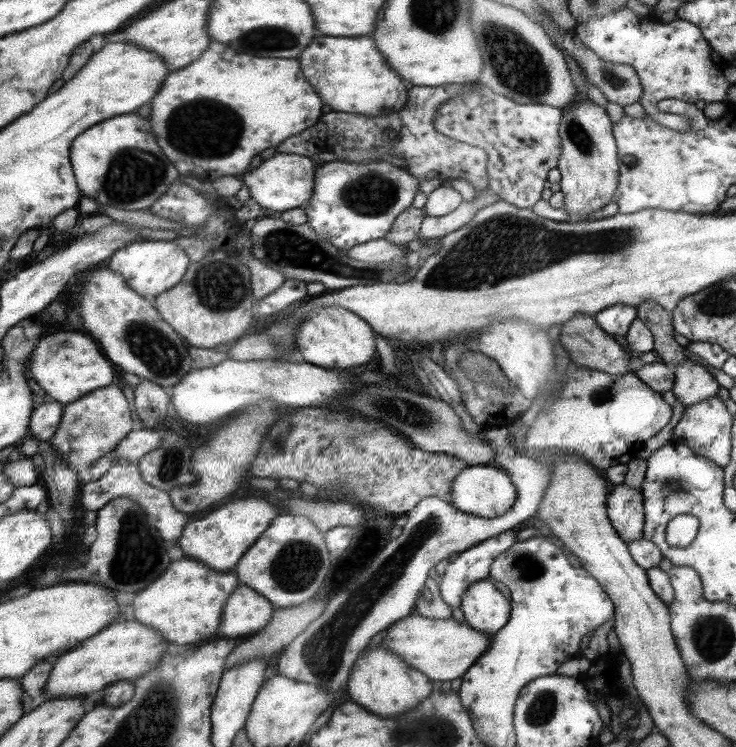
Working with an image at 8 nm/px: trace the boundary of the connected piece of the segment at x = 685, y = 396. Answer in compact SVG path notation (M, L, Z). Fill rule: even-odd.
M691 359L680 361L674 368L675 381L672 392L684 408L704 399L717 396L720 385L714 375Z

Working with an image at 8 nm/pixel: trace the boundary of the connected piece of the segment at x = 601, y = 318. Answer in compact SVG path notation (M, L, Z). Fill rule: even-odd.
M624 303L605 308L595 316L596 322L610 336L625 337L631 324L638 318L638 308Z

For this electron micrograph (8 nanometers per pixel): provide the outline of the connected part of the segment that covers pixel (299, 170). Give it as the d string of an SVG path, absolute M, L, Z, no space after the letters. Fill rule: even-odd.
M276 154L256 170L244 174L244 186L268 214L277 215L286 210L304 208L315 194L315 176L319 169L320 166L307 156Z

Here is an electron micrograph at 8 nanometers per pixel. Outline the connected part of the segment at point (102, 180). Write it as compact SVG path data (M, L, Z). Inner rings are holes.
M136 114L115 116L87 128L71 144L71 164L84 196L96 200L99 208L149 210L179 180L179 169L154 138L151 121Z

